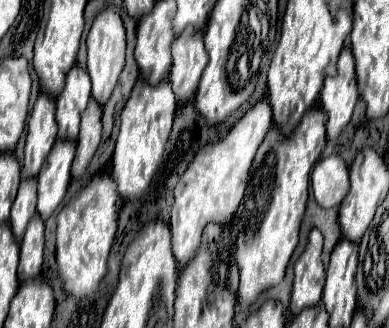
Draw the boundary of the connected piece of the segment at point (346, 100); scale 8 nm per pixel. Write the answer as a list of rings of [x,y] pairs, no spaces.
[[[350,48],[340,52],[336,74],[326,76],[324,88],[320,92],[320,102],[328,114],[328,138],[338,138],[342,128],[350,122],[352,110],[358,100],[356,74],[354,74],[354,56]]]

